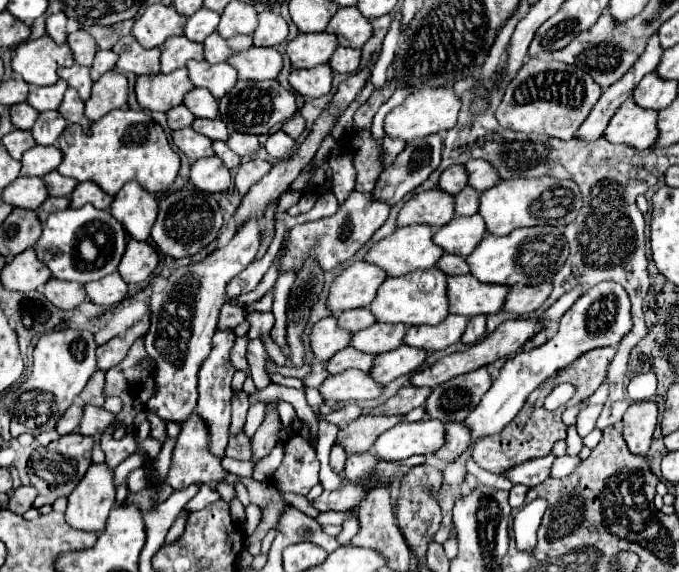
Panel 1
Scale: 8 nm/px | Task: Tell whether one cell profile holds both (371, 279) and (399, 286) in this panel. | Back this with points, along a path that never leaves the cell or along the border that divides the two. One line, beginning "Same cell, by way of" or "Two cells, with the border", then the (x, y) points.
Two cells, with the border (369, 308), (369, 306), (374, 302), (374, 299), (376, 298), (380, 285), (382, 285), (382, 283), (389, 276)

